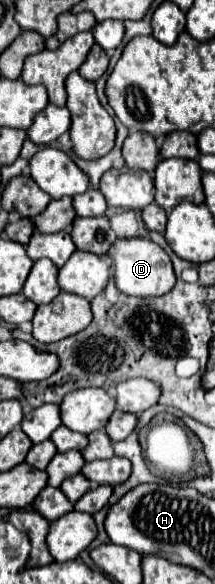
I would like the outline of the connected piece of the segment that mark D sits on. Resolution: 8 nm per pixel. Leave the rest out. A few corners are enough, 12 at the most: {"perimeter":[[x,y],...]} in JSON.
{"perimeter":[[145,238],[117,240],[115,284],[139,298],[175,284],[165,250]]}

